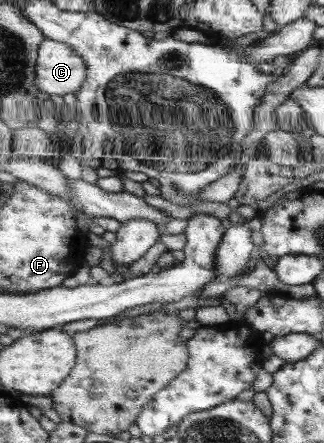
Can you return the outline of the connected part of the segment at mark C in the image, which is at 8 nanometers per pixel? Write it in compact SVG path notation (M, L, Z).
M46 38L38 55L35 86L44 93L74 95L87 81L88 63L71 46Z

